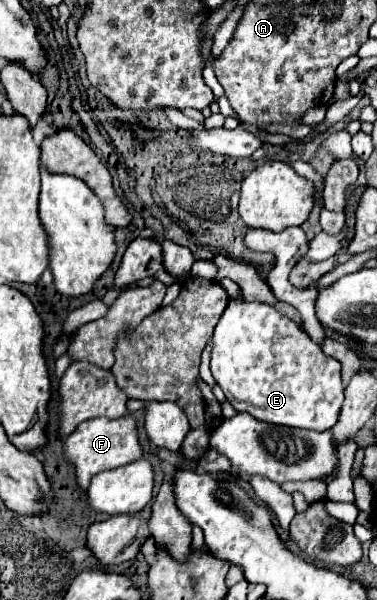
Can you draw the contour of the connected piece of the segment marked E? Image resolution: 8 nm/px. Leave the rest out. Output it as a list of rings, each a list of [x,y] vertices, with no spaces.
[[[228,303],[222,319],[214,329],[210,369],[232,407],[236,411],[248,411],[260,421],[314,431],[328,431],[338,421],[344,393],[344,385],[340,381],[340,361],[324,355],[306,331],[302,331],[292,319],[280,315],[266,303]]]

